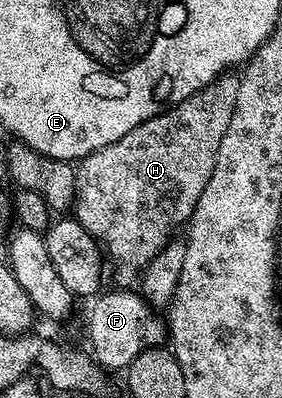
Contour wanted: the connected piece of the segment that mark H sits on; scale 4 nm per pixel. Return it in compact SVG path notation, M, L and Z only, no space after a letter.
M235 74L219 75L213 83L186 97L186 101L150 117L150 121L142 121L142 125L130 129L126 137L118 137L118 141L90 153L75 164L74 218L100 245L107 262L116 266L118 278L135 280L145 265L173 238L175 231L172 230L183 228L192 218L198 197L202 197L202 189L206 189L206 181L210 181L214 173L218 145L222 145L222 137L226 137L226 125L230 125L234 113L239 84Z

